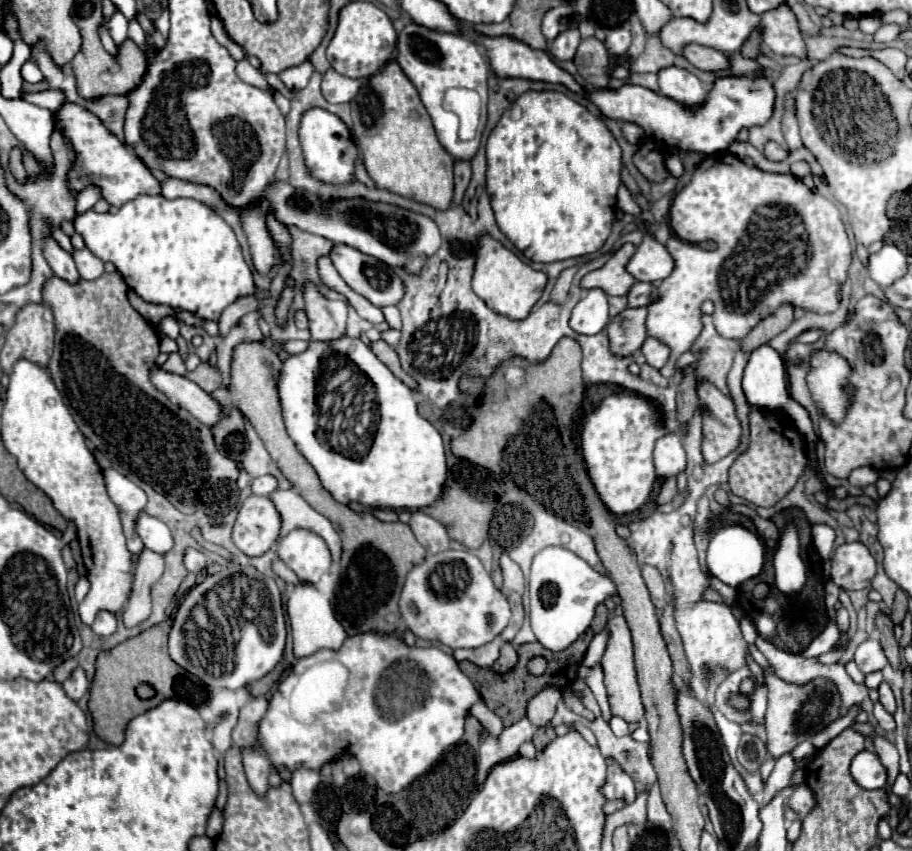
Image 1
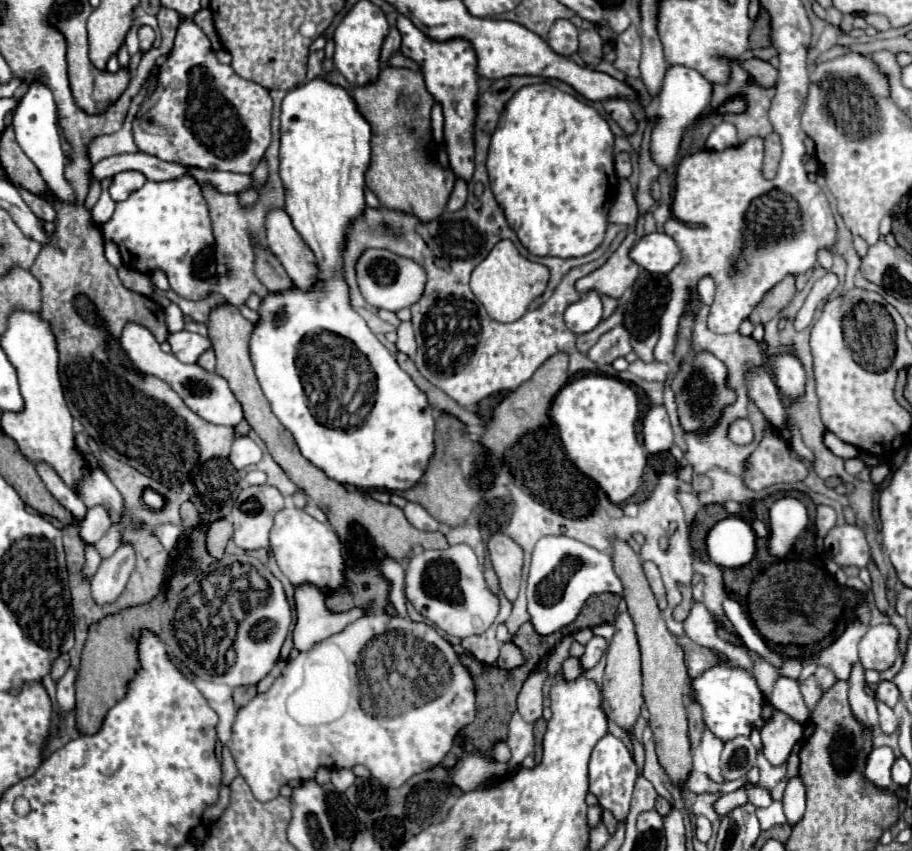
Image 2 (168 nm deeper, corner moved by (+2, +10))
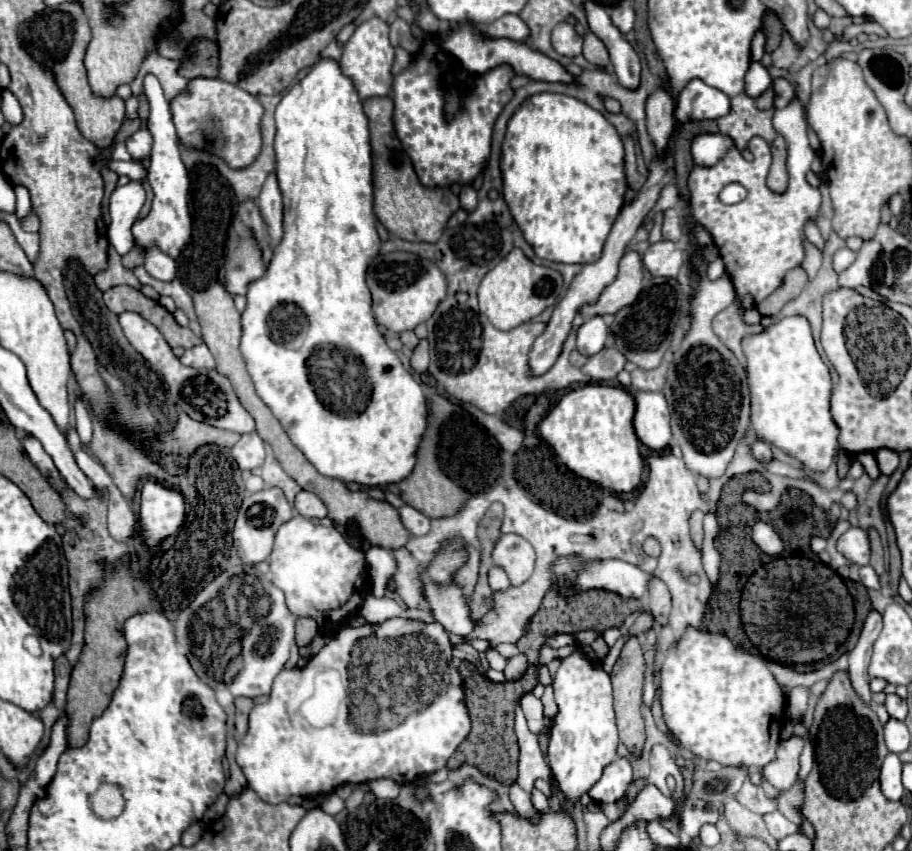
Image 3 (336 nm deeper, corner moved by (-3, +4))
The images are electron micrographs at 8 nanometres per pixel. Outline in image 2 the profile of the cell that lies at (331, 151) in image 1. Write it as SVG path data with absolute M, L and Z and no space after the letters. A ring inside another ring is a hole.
M313 78L285 94L281 102L279 146L279 176L285 188L285 212L307 248L315 254L317 282L311 290L291 286L287 290L269 292L261 300L257 310L259 320L255 322L249 340L249 356L273 414L293 434L301 454L313 466L321 468L329 478L341 484L353 484L363 490L407 490L419 482L435 450L433 408L411 376L399 368L395 356L377 340L365 320L353 310L349 302L349 286L343 276L347 228L365 212L363 192L371 154L369 142L371 128L359 114L349 90L323 78ZM323 344L351 344L349 360L335 358L331 348L323 348ZM361 364L365 364L365 376L357 374Z

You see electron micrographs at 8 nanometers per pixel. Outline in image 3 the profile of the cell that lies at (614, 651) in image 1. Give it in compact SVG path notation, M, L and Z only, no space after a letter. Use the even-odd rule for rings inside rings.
M628 636L610 676L612 676L612 686L614 686L614 710L616 710L620 740L628 746L628 750L634 756L640 756L642 746L644 746L644 720L642 720L642 714L640 714L644 670L646 670L646 660L644 660L642 644L640 644L640 640L636 636Z

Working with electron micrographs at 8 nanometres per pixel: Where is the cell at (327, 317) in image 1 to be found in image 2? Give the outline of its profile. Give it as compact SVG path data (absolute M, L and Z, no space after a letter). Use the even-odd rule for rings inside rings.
M281 208L267 212L265 232L269 250L279 258L293 284L309 288L309 280L313 280L313 260L309 260L309 256L301 252L301 240L297 240L297 230Z

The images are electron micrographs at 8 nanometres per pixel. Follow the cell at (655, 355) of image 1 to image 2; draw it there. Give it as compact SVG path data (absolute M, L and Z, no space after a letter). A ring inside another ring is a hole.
M659 274L645 276L633 288L623 326L631 334L631 346L643 362L653 362L653 348L659 340L659 318L667 302L669 282Z

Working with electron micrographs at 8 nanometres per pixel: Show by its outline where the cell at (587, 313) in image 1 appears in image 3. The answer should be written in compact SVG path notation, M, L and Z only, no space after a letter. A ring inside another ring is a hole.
M592 316L588 318L576 332L576 344L578 350L586 356L592 356L604 348L608 336L608 326L602 316Z

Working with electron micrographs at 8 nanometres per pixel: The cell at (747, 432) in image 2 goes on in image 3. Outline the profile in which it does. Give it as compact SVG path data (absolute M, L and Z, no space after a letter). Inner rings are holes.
M756 440L756 442L752 444L752 456L754 456L756 460L770 460L770 458L772 458L772 450L770 450L770 446L768 446L766 442Z

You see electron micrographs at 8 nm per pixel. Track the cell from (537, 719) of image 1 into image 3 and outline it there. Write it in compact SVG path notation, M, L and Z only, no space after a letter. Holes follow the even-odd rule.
M532 692L526 694L522 700L520 700L520 706L524 710L524 716L528 720L528 728L532 732L540 732L544 728L544 706L542 706L542 700L536 698Z

